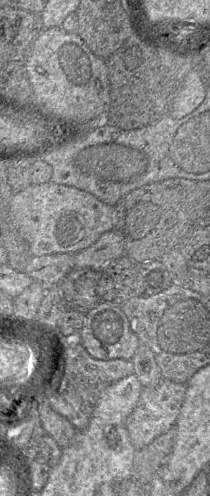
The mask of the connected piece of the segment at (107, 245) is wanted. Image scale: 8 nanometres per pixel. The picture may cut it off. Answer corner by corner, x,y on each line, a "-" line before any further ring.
117,230
103,233
90,247
75,253
75,268
101,270
109,262
124,255
124,239

